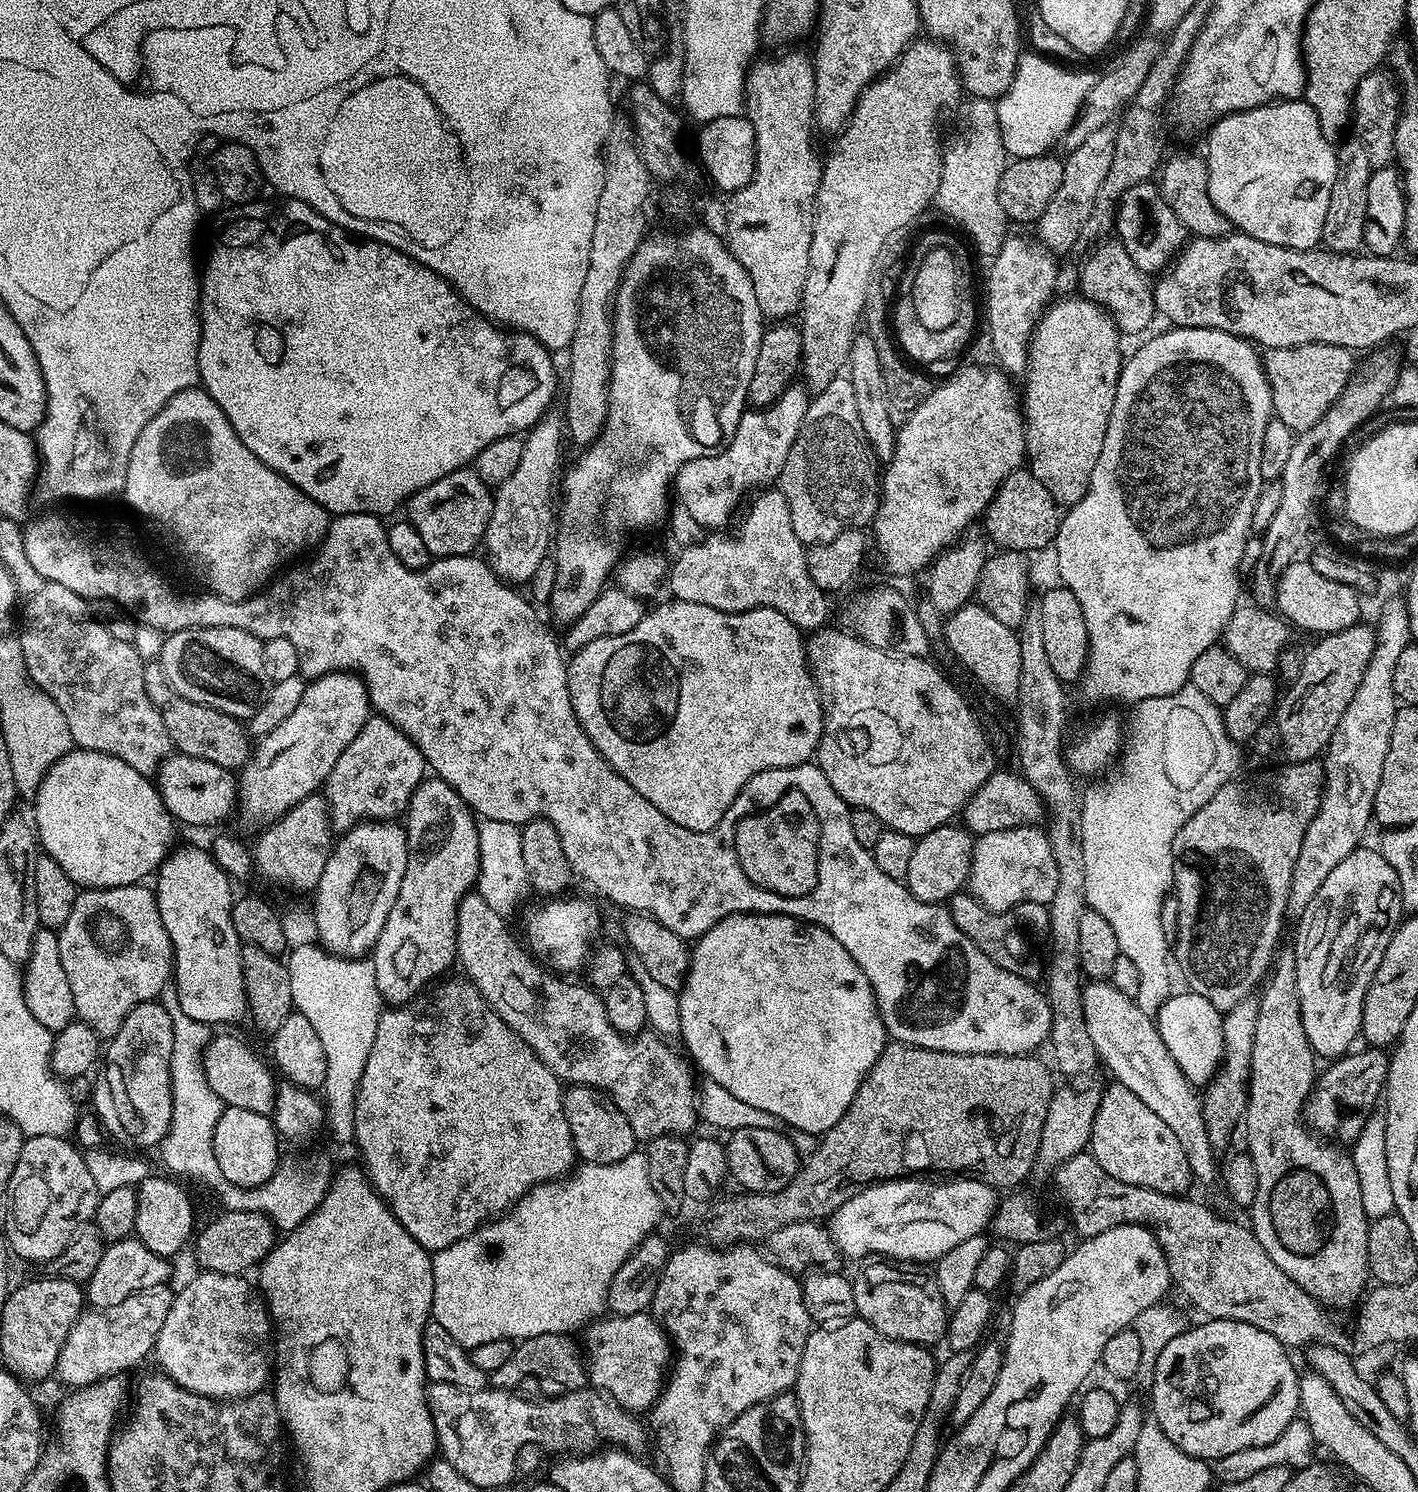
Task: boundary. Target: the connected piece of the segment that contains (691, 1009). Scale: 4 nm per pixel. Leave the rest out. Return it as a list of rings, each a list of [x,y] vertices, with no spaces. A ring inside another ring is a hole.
[[[735,912],[722,918],[722,922],[718,922],[710,930],[706,930],[706,934],[702,934],[691,945],[690,951],[687,980],[684,981],[678,995],[680,1036],[688,1047],[687,1055],[691,1063],[697,1069],[700,1067],[707,1079],[718,1082],[718,1086],[730,1090],[734,1098],[746,1102],[746,1106],[766,1110],[766,1114],[770,1114],[773,1121],[781,1125],[789,1124],[784,1125],[789,1129],[797,1128],[800,1132],[816,1132],[815,1134],[823,1134],[832,1129],[834,1122],[838,1122],[838,1118],[846,1114],[850,1102],[854,1102],[860,1083],[867,1078],[869,1070],[874,1066],[874,1062],[878,1062],[885,1044],[890,1040],[876,1005],[874,990],[866,974],[862,974],[858,962],[850,958],[846,946],[842,946],[842,942],[838,942],[838,938],[834,938],[834,934],[830,934],[822,926],[811,924],[808,920],[800,920],[797,916],[783,916],[777,912]]]

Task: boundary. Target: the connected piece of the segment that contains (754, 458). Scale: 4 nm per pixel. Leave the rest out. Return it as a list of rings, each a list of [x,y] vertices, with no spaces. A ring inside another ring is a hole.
[[[793,382],[780,397],[772,403],[769,408],[752,408],[745,410],[740,416],[738,430],[734,434],[732,441],[721,448],[718,454],[707,456],[706,458],[694,458],[686,462],[679,470],[674,481],[674,496],[694,518],[704,530],[724,530],[727,529],[728,519],[736,512],[736,507],[740,503],[745,503],[744,495],[751,488],[759,489],[761,486],[768,486],[771,482],[779,481],[780,471],[790,454],[790,446],[794,446],[794,438],[798,438],[798,430],[806,418],[806,410],[810,393],[803,383]]]

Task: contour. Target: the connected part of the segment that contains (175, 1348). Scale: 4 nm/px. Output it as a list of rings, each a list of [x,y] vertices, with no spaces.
[[[197,1271],[197,1276],[185,1286],[181,1292],[177,1291],[172,1298],[170,1314],[166,1314],[166,1322],[162,1322],[162,1330],[156,1339],[154,1349],[154,1360],[158,1363],[159,1371],[165,1376],[169,1376],[180,1388],[190,1390],[199,1396],[211,1396],[213,1398],[223,1398],[226,1400],[238,1400],[241,1396],[253,1396],[255,1392],[265,1391],[267,1382],[270,1380],[270,1373],[274,1368],[274,1325],[272,1318],[268,1314],[267,1303],[259,1291],[243,1275],[231,1276],[230,1274],[218,1274],[217,1272]]]

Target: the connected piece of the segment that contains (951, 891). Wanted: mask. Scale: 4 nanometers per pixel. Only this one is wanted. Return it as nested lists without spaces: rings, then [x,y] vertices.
[[[949,822],[930,830],[916,840],[914,854],[910,854],[910,868],[903,883],[909,894],[927,904],[943,905],[965,887],[972,869],[974,837],[967,828]]]

